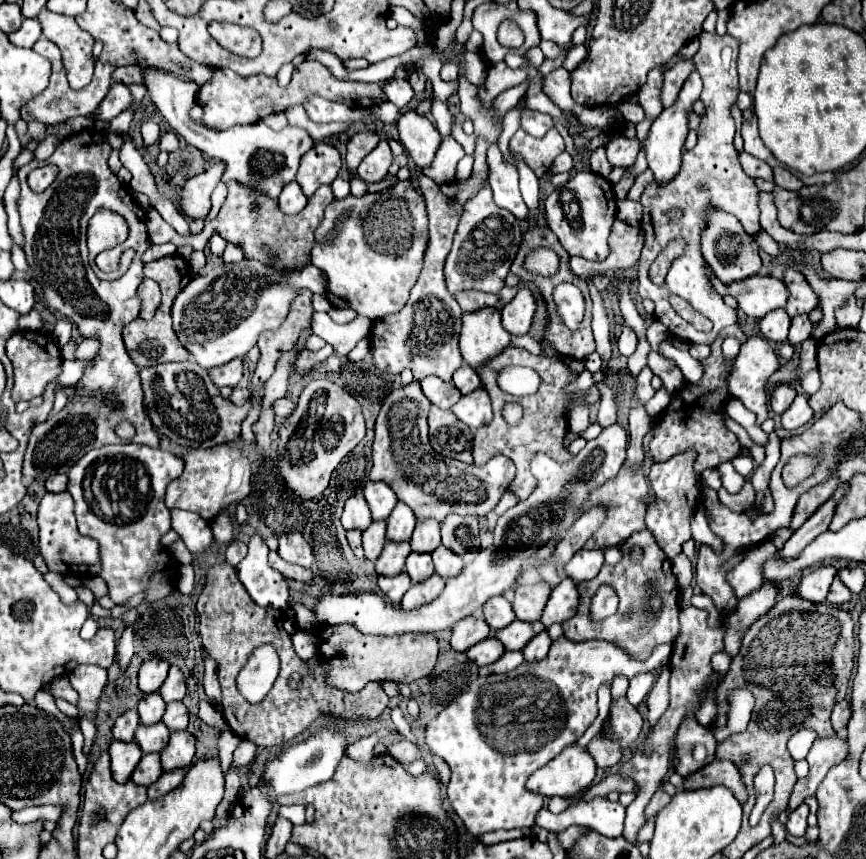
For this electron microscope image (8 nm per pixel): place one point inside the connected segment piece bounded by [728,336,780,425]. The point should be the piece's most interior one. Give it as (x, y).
(757, 361)

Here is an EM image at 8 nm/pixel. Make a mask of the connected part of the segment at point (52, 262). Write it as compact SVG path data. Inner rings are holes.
M84 130L84 132L78 132L78 134L72 134L68 138L64 138L54 154L50 158L46 158L44 162L30 162L20 168L18 172L18 178L20 178L20 198L18 198L18 212L20 212L20 218L22 218L22 232L24 232L24 252L26 252L26 260L28 260L28 266L34 274L34 282L42 288L42 294L44 294L44 300L48 304L50 310L62 314L64 318L68 318L78 334L82 338L98 338L100 340L100 350L98 354L90 360L92 364L84 370L84 376L80 378L78 384L74 384L74 398L68 402L68 404L80 404L80 406L68 406L58 412L58 414L50 414L46 422L40 422L32 428L30 432L30 442L28 442L28 448L26 448L26 454L24 454L24 468L22 468L22 474L24 478L30 482L30 480L46 480L48 476L52 474L66 474L74 462L78 462L86 452L90 452L92 448L102 448L102 446L108 446L108 444L120 444L124 440L120 440L114 432L114 426L120 422L120 420L130 420L134 426L136 426L136 436L132 438L134 444L144 444L144 446L150 446L150 448L160 448L160 438L158 434L154 432L152 424L148 422L148 416L142 408L142 388L140 388L140 378L138 378L138 366L130 360L126 348L124 348L124 342L122 342L122 328L126 324L130 324L132 320L138 318L140 314L140 308L142 308L142 298L138 296L138 286L142 284L144 280L144 274L142 274L142 254L150 248L148 244L148 232L146 232L146 216L142 212L142 208L134 202L132 194L120 184L120 180L116 178L116 174L108 168L108 156L112 152L112 146L104 140L104 132L98 132L98 130ZM44 164L56 164L60 168L58 176L56 176L56 182L44 190L42 194L36 194L30 190L26 178L28 174L38 166L44 166ZM98 208L108 208L112 212L118 212L120 216L124 216L124 220L128 222L130 226L130 236L128 236L128 246L116 246L116 248L110 248L106 252L100 254L100 268L104 272L114 272L118 270L118 264L120 264L120 256L126 248L134 248L136 250L136 256L134 256L134 262L132 266L128 268L128 272L124 274L124 278L118 278L114 282L104 282L104 280L98 280L94 270L90 268L88 264L88 248L86 248L86 226L88 226L88 218L94 216L94 212ZM104 396L112 396L116 398L116 402L120 402L120 410L112 410L108 408L102 398Z

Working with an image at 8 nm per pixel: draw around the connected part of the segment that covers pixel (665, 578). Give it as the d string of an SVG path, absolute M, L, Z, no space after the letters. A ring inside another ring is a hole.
M648 530L636 532L622 546L622 562L618 562L616 566L604 564L600 574L594 580L578 584L580 606L578 606L576 616L562 622L564 636L570 640L576 640L576 642L580 642L580 640L608 640L608 642L620 646L632 658L644 660L650 656L650 652L656 644L674 642L674 638L680 634L680 622L678 622L680 590L676 590L676 588L678 586L676 586L676 578L670 570L670 560L664 558L664 552L656 546L652 534L648 534ZM632 548L642 548L642 552L644 552L642 560L632 560L628 556L628 552ZM604 584L614 588L614 592L620 598L620 606L614 616L594 622L590 618L590 602L592 602L592 596L596 594L596 590ZM626 610L632 610L630 620L622 620L622 614Z

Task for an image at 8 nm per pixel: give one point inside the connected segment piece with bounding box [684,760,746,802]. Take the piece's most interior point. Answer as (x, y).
(720, 772)

